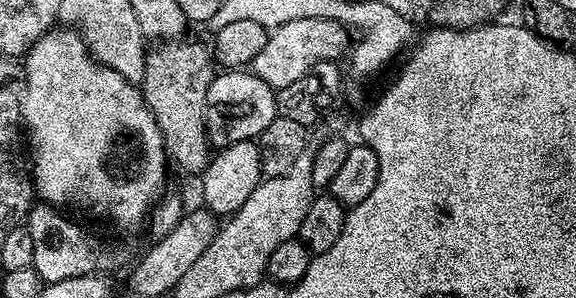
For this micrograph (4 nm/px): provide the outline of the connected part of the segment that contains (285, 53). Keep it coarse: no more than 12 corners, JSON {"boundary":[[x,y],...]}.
{"boundary":[[334,19],[270,30],[252,73],[274,89],[350,50]]}

